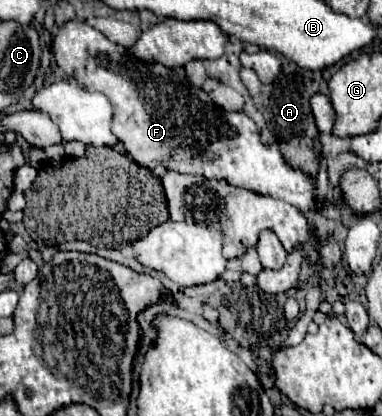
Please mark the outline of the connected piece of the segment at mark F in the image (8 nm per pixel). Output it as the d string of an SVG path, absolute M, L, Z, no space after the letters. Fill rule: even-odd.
M110 17L88 19L88 23L80 23L80 21L64 23L52 39L52 53L54 53L58 67L70 79L74 79L82 89L104 93L110 99L112 111L114 111L112 133L118 137L124 151L128 153L128 157L134 163L148 167L148 169L154 169L160 163L168 171L198 173L208 179L226 179L230 185L244 187L244 189L250 189L256 193L268 193L274 199L282 199L282 201L294 205L296 209L300 209L302 213L324 209L326 201L320 201L316 195L316 179L310 177L302 169L290 167L286 163L278 143L274 143L274 145L262 143L260 133L248 115L224 111L222 107L218 107L210 99L210 95L204 89L192 85L184 75L178 75L174 69L170 69L162 63L146 63L146 61L140 61L134 55L130 55L128 47L136 45L134 41L138 39L140 29L136 29L130 23L110 19Z

